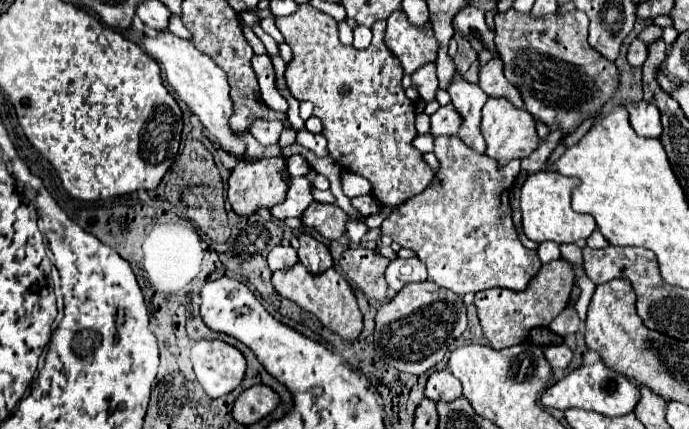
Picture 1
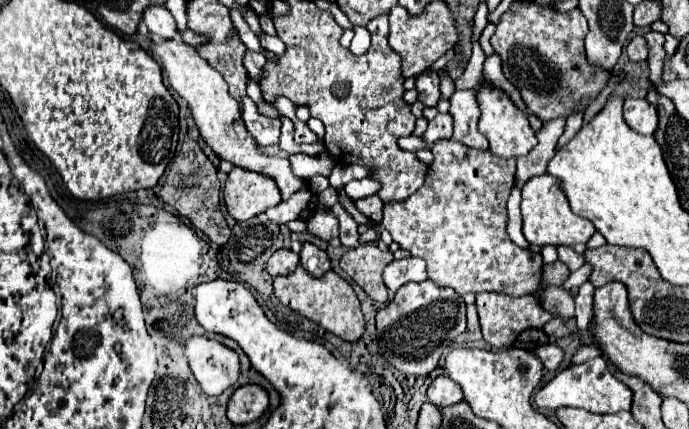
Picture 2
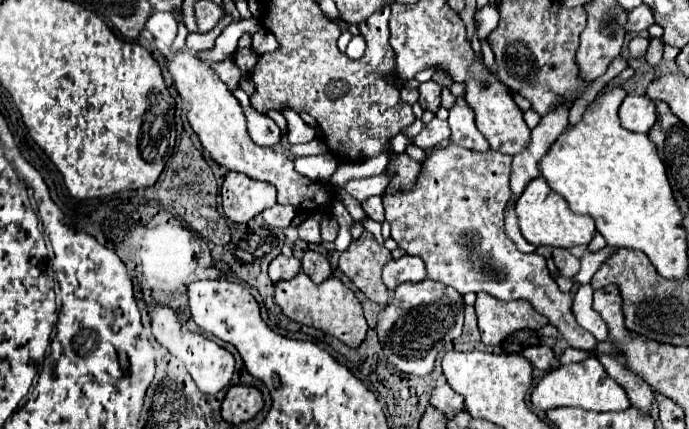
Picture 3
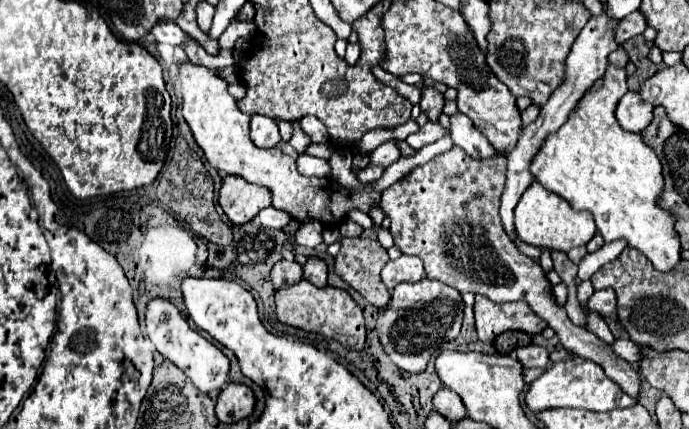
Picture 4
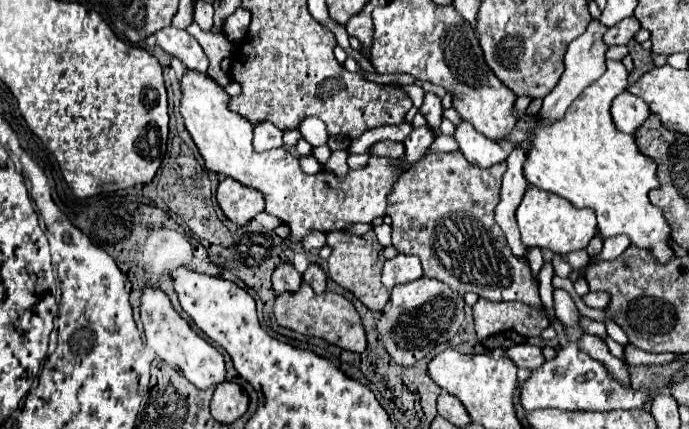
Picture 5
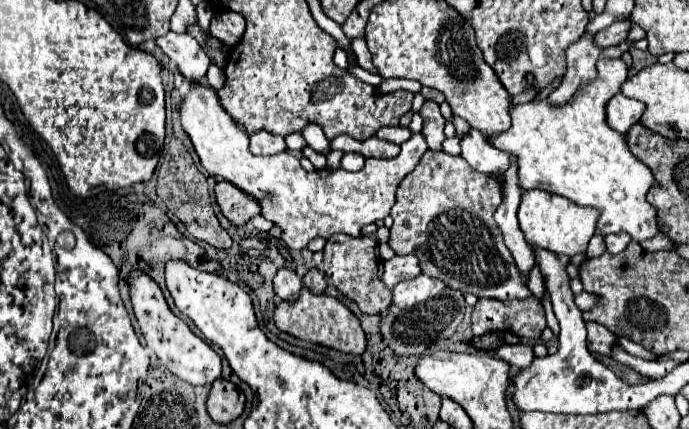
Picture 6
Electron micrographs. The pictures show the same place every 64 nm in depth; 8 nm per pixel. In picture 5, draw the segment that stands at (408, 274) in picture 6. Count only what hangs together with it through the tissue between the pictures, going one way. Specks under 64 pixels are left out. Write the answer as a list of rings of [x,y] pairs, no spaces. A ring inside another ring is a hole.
[[[398,254],[392,260],[386,260],[384,270],[382,270],[382,284],[392,290],[396,284],[402,282],[412,282],[422,276],[422,266],[418,256],[404,256]]]

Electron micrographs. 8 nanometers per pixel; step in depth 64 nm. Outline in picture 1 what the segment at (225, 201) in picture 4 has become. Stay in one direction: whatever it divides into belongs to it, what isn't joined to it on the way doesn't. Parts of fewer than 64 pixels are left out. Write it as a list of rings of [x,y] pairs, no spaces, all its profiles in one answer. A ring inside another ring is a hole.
[[[286,158],[256,160],[256,164],[244,164],[244,160],[240,160],[234,166],[234,170],[228,178],[228,200],[230,200],[232,210],[238,216],[250,216],[260,208],[272,208],[272,206],[284,202],[288,184],[284,184],[284,180],[280,180],[280,164],[284,164],[284,168],[286,168]]]

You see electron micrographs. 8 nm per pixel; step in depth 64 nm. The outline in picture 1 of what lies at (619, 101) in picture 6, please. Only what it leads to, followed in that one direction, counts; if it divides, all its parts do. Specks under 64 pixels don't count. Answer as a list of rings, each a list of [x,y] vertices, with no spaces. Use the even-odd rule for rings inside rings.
[[[630,102],[626,104],[630,114],[630,126],[638,136],[658,138],[660,136],[660,110],[648,102]]]

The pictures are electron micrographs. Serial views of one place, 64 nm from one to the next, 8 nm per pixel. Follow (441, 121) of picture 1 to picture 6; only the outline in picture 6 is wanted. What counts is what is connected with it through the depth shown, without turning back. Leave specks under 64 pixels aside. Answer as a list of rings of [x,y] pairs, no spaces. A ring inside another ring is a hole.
[[[200,84],[190,88],[182,102],[180,116],[204,170],[252,196],[262,208],[260,214],[282,230],[282,240],[292,250],[304,250],[310,240],[328,240],[332,234],[348,234],[356,238],[360,236],[362,226],[384,220],[396,202],[394,194],[398,184],[428,150],[424,138],[414,134],[400,146],[400,154],[394,160],[368,158],[366,166],[358,172],[346,172],[342,168],[306,172],[300,166],[298,156],[290,152],[266,158],[254,156],[248,148],[248,134],[224,112],[216,90],[212,88]]]

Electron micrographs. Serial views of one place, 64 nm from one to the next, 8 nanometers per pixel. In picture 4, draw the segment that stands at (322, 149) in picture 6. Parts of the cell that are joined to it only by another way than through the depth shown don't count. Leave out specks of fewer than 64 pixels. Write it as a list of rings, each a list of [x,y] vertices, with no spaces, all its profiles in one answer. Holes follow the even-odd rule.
[[[304,116],[300,120],[300,128],[310,136],[312,142],[328,142],[330,140],[326,126],[316,116]]]

